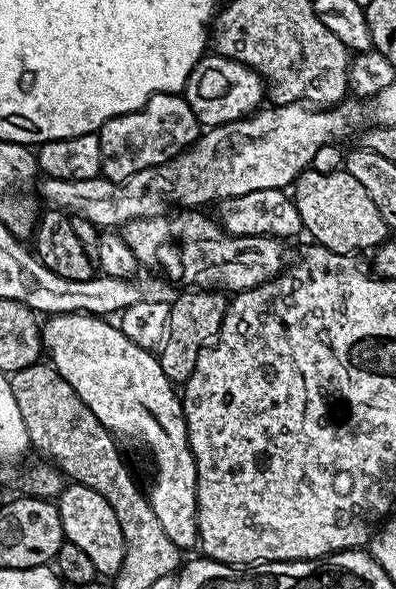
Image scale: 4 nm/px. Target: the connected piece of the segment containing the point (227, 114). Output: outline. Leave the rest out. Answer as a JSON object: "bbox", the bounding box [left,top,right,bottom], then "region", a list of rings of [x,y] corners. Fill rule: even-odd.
{"bbox":[185,52,265,128],"region":[[[211,52],[193,68],[187,81],[185,97],[200,124],[210,128],[226,122],[238,122],[240,118],[256,113],[265,102],[265,83],[253,68]]]}

